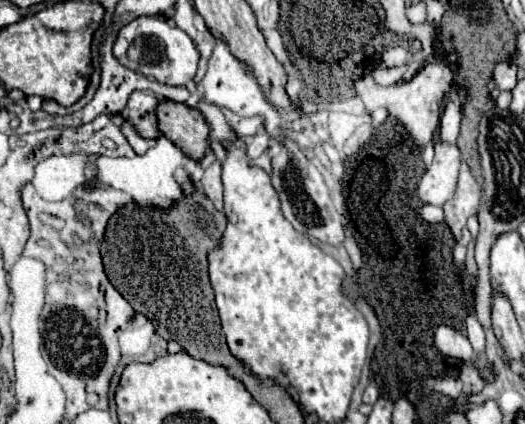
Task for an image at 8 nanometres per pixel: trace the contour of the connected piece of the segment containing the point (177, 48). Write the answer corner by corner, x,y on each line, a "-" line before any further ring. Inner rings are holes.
141,16
139,20
133,20
125,28
121,28
113,46
113,54
123,66
157,78
159,82
169,86
185,86
189,80
195,78
199,64
199,50
195,42
171,20
155,16

